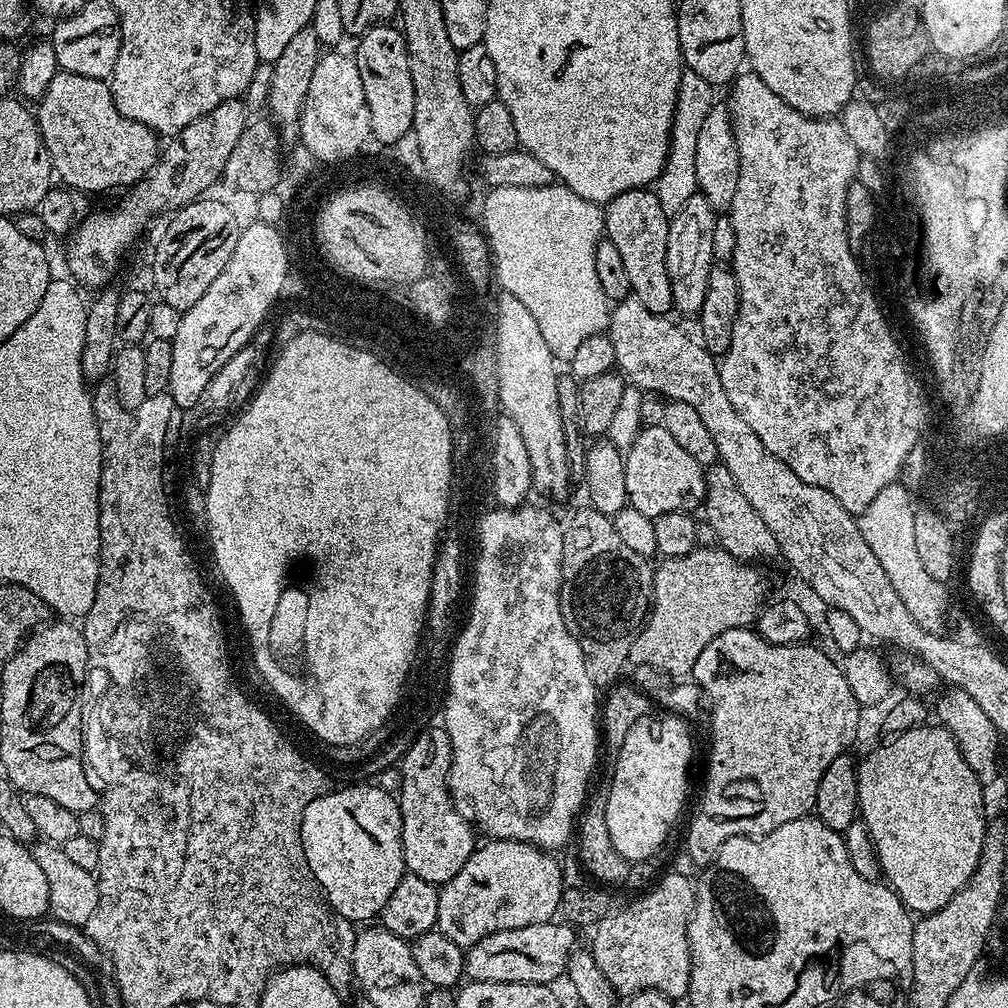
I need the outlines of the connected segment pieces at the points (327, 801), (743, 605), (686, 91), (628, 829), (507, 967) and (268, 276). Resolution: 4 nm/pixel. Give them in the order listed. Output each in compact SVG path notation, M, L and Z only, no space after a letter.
M356 782L352 788L340 788L327 792L324 796L314 798L314 802L310 802L310 806L306 806L306 810L302 814L302 826L300 827L300 837L302 838L302 850L306 854L306 862L310 866L310 870L314 874L316 883L322 893L323 899L326 901L327 907L333 913L337 912L344 920L364 920L360 922L368 922L371 918L379 917L381 910L386 906L386 902L390 898L390 894L394 894L394 886L398 886L398 882L406 875L404 866L404 851L402 850L402 818L400 817L400 806L395 795L392 796L384 788L375 788L372 782Z
M719 546L697 547L690 554L682 554L682 558L661 559L659 563L652 584L650 580L650 611L630 646L628 659L633 665L645 664L645 669L655 670L665 677L672 676L668 678L688 678L694 662L698 662L698 654L702 654L718 634L731 628L755 625L766 604L764 595L768 592L768 580L755 568L755 563L736 560Z
M688 69L681 71L675 100L675 114L669 132L667 160L654 185L658 202L670 218L681 209L682 202L697 193L697 175L694 169L695 147L698 144L699 129L703 125L703 119L714 106L712 92L714 92L713 87L694 71Z
M649 714L634 722L634 726L630 726L630 730L626 734L626 738L618 746L620 752L616 756L616 769L612 772L612 784L607 785L608 801L606 802L606 826L610 830L610 842L614 842L614 850L618 850L618 854L622 854L622 858L626 858L630 862L636 860L648 860L664 843L668 840L668 831L672 828L672 823L680 816L680 811L684 808L684 799L688 796L688 767L692 764L692 732L687 728L685 721L676 714L664 714L668 716L656 716L657 714Z
M549 922L522 926L518 930L502 930L498 934L486 934L482 942L474 942L464 954L464 974L469 981L494 982L495 984L546 984L565 973L568 956L577 947L577 933L567 923Z
M255 223L239 229L230 262L222 266L222 274L214 278L210 290L206 290L190 310L183 312L178 322L178 334L174 334L171 341L174 359L170 361L167 391L177 409L194 407L211 379L251 339L249 332L261 331L261 323L279 298L284 280L289 279L290 273L284 268L287 256L280 228Z

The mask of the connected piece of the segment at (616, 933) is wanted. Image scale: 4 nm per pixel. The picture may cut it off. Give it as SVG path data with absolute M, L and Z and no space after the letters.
M672 872L657 882L653 892L625 908L617 907L595 925L590 944L593 962L606 976L617 997L627 998L651 988L673 1002L687 997L692 965L688 923L695 901L693 881Z

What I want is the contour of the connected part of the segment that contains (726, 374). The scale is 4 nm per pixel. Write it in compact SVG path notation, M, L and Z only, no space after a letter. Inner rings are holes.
M744 70L737 75L727 89L726 107L732 119L732 129L738 148L738 190L734 190L734 202L730 209L730 219L734 228L734 254L730 267L738 282L738 314L734 318L734 334L730 338L730 346L726 354L719 357L718 367L722 378L722 390L726 390L726 398L730 398L730 406L738 410L742 422L750 426L754 434L758 434L758 442L774 454L802 482L810 482L810 486L818 486L830 494L851 514L859 514L878 498L878 490L884 488L884 480L896 472L896 464L904 460L904 452L912 448L912 440L916 440L916 424L918 424L918 406L921 402L912 396L912 384L908 384L908 376L904 376L904 364L900 363L896 347L892 345L892 336L887 334L889 317L880 309L874 293L868 289L867 279L856 272L855 264L848 256L847 244L843 230L843 197L845 180L854 178L858 170L858 155L854 142L850 142L846 130L842 130L839 119L822 116L807 116L794 106L782 102L762 78L751 70Z

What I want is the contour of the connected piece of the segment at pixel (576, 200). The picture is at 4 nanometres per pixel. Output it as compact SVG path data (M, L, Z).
M556 182L547 188L494 188L487 194L489 196L484 200L480 216L484 219L482 233L487 240L495 283L500 283L507 295L518 298L518 302L530 310L553 357L557 361L571 361L574 350L578 350L586 338L603 333L608 327L610 301L602 294L602 286L598 286L598 274L594 271L596 241L601 239L604 232L601 205L591 204L586 198Z

